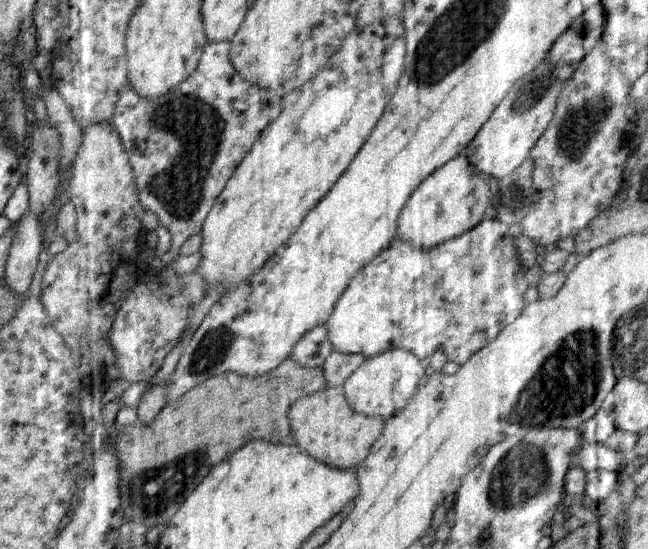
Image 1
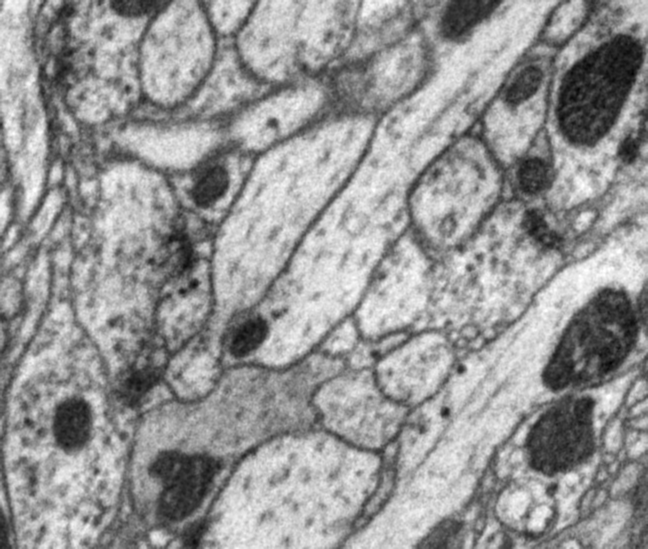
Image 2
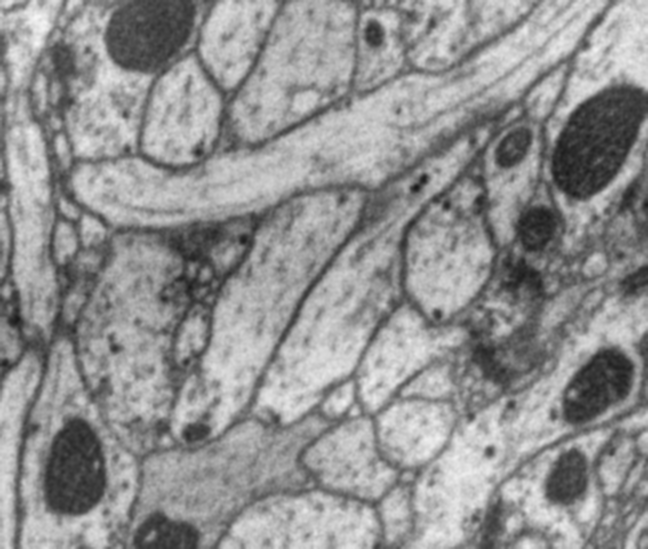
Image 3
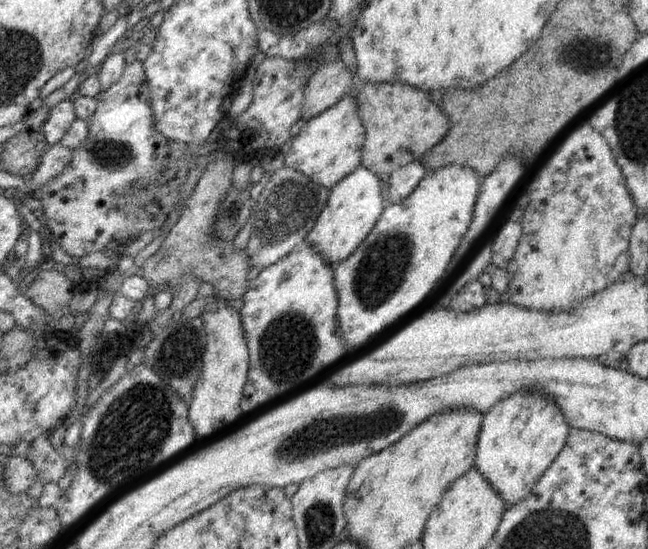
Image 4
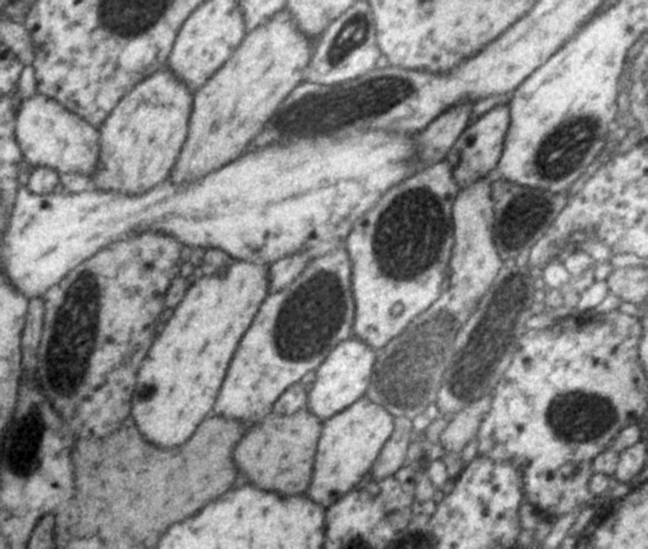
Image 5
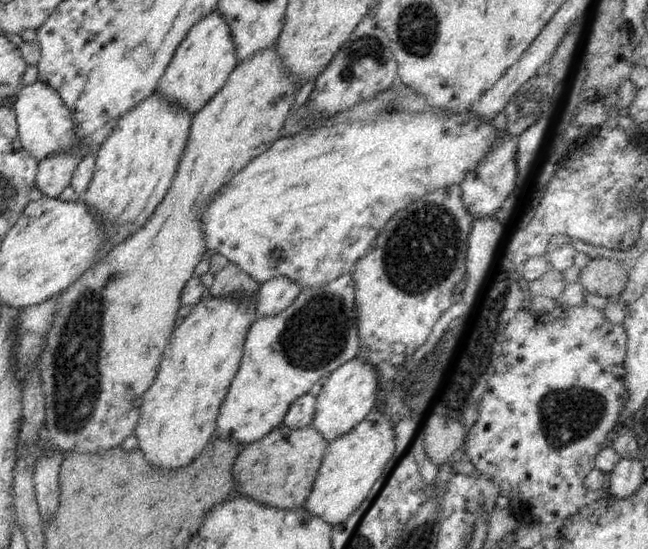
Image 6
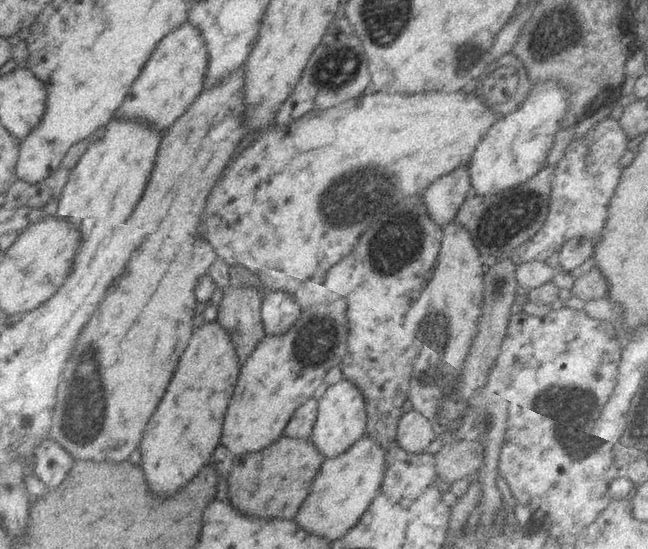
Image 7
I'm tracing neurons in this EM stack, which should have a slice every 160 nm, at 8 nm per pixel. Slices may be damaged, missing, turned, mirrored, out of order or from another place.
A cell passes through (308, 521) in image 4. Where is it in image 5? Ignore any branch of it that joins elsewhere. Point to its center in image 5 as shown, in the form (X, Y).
(348, 49)

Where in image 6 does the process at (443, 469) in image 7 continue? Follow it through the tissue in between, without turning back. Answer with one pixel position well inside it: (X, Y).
(444, 436)

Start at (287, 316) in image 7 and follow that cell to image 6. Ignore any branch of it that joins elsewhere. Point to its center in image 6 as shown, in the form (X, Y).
(276, 295)

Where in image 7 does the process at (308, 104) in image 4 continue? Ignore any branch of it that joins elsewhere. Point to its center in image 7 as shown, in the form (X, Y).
(414, 435)

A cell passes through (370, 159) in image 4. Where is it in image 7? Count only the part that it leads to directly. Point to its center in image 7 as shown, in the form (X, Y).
(272, 484)

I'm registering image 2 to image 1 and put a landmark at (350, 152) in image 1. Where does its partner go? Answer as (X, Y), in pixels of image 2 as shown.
(369, 127)

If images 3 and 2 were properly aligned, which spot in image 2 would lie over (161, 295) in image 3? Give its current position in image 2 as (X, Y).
(157, 250)

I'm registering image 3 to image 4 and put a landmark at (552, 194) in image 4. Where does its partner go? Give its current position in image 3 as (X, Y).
(155, 380)

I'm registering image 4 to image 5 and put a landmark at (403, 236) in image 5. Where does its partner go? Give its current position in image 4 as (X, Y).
(296, 339)

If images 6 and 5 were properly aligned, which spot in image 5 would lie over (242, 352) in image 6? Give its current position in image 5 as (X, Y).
(235, 349)

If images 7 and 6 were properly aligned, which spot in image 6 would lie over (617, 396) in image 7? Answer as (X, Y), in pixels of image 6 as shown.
(622, 398)

